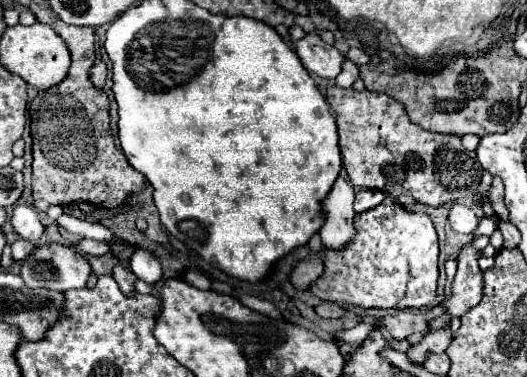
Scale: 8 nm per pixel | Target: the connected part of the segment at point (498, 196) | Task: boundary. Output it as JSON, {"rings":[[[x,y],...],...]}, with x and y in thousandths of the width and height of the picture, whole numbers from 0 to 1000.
{"rings":[[[935,464],[935,491],[932,491],[928,512],[924,512],[924,528],[928,528],[928,544],[935,549],[943,581],[947,586],[966,586],[962,549],[954,538],[954,480],[943,464]]]}

